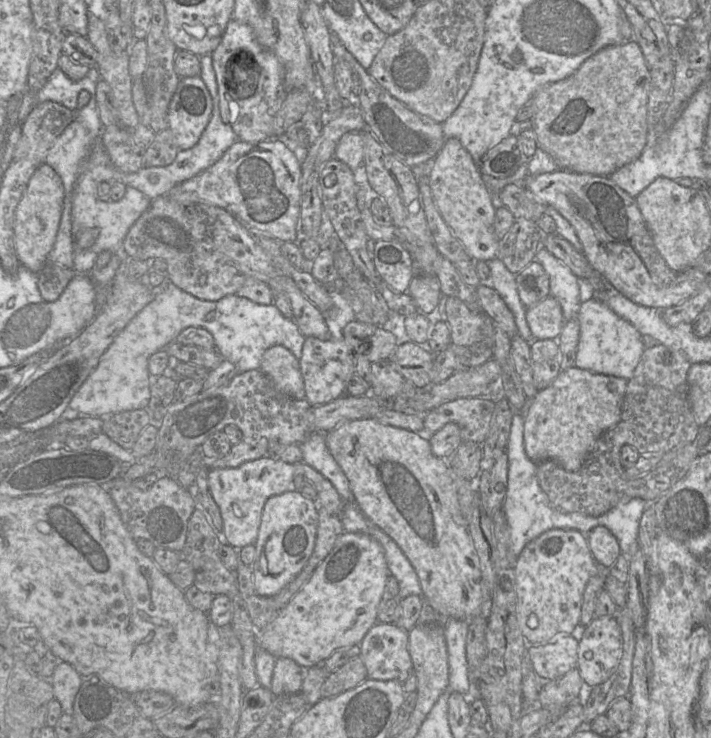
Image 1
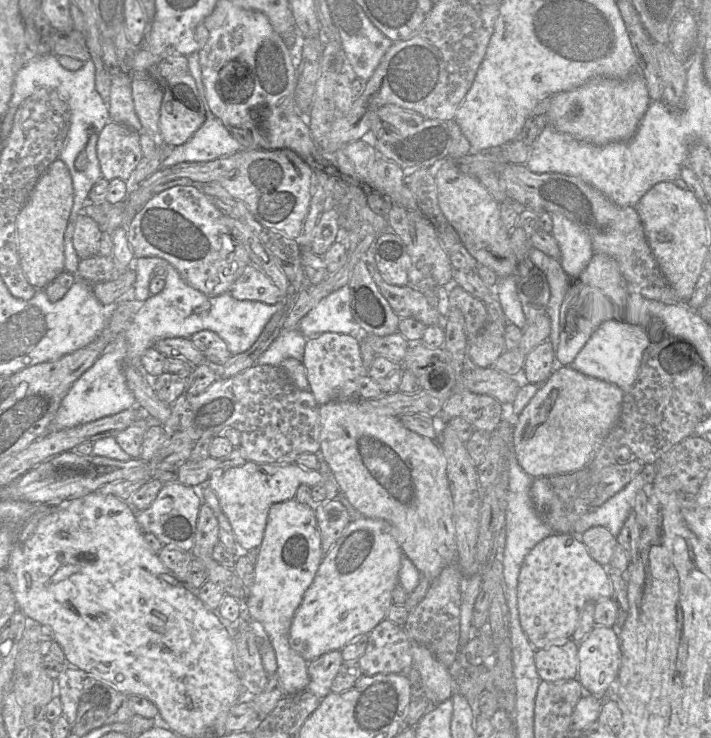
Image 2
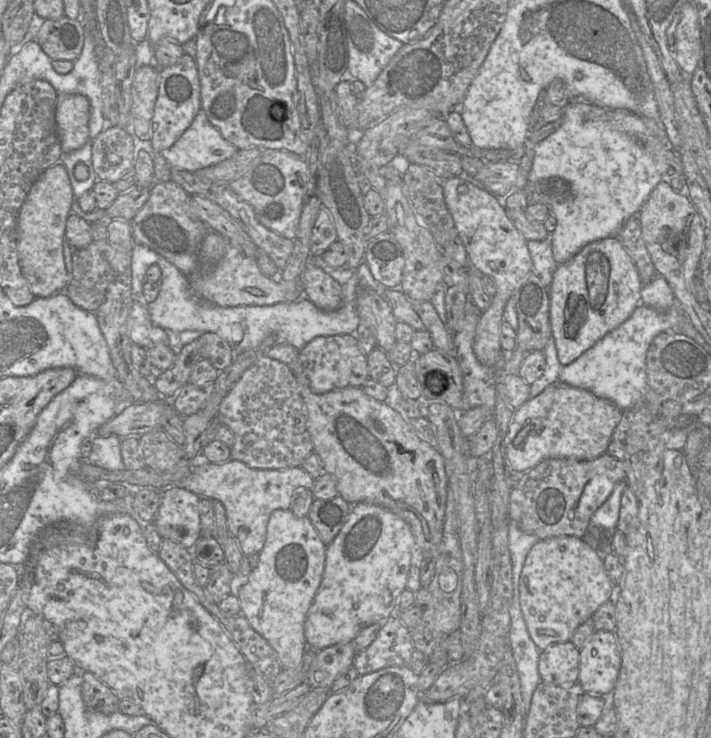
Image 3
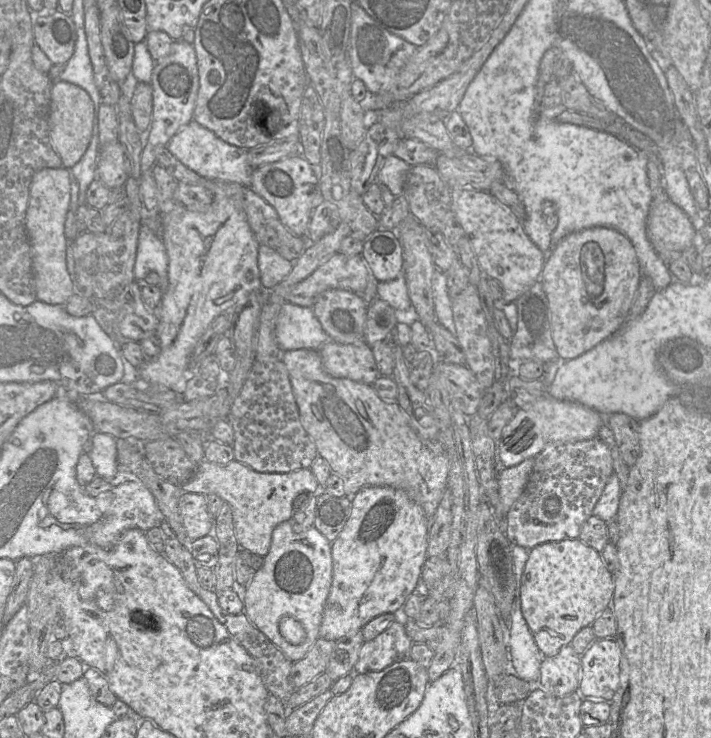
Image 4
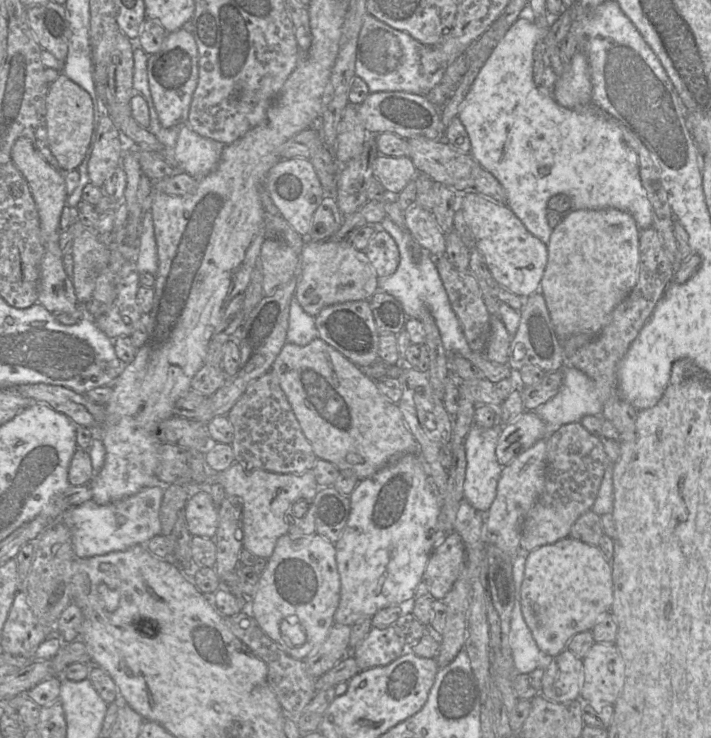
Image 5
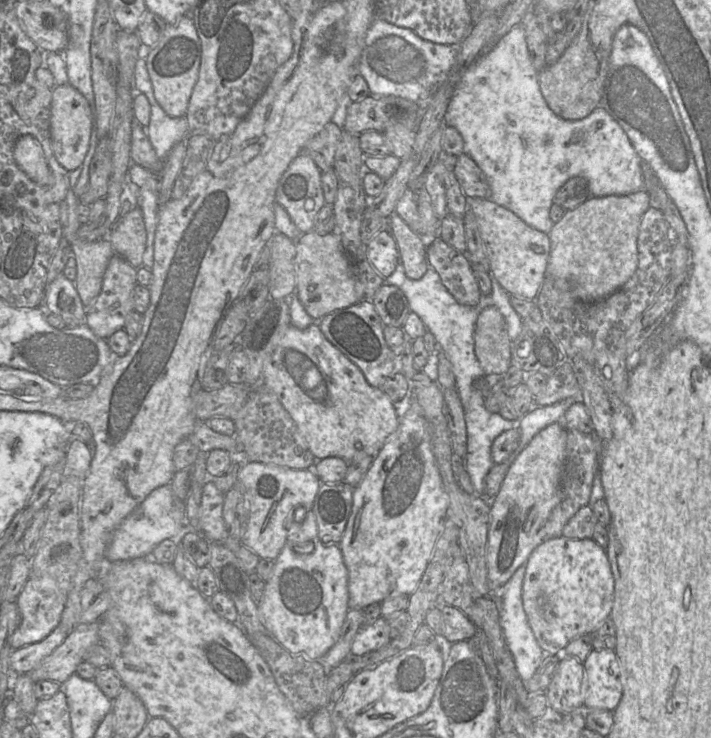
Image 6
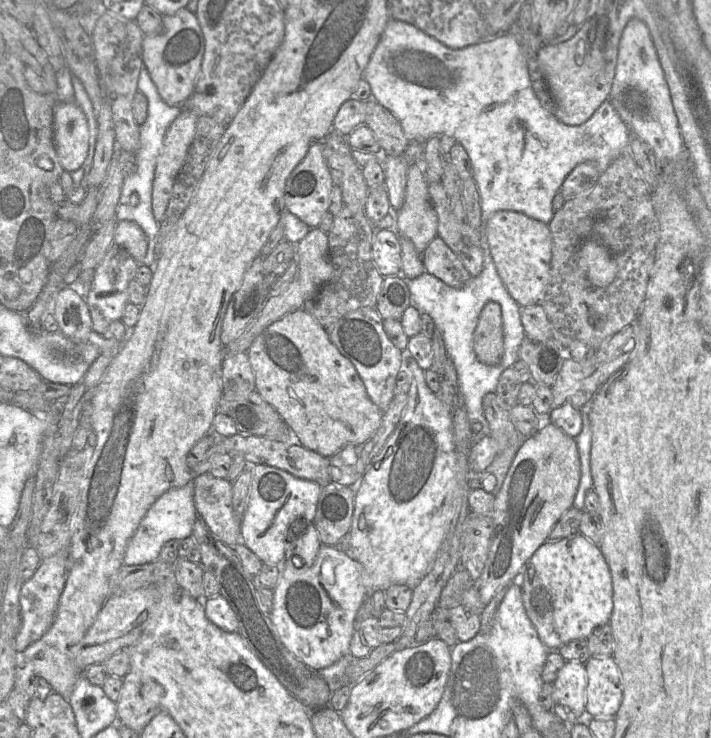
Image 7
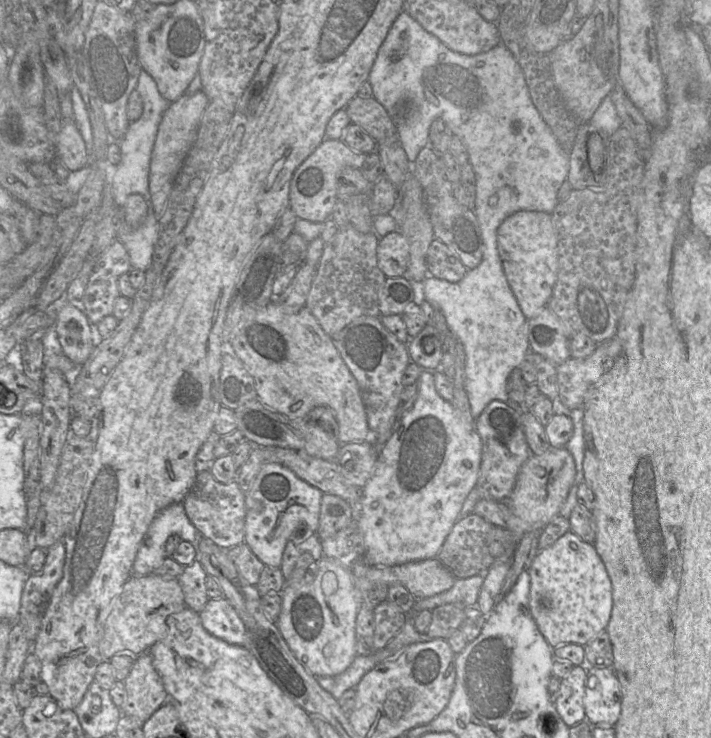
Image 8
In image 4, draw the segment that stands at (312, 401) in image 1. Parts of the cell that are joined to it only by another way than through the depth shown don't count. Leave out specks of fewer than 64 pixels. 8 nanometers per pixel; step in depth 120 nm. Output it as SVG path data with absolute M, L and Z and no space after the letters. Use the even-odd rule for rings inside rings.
M330 340L319 352L323 369L334 378L372 385L381 377L372 348L366 342L340 344Z

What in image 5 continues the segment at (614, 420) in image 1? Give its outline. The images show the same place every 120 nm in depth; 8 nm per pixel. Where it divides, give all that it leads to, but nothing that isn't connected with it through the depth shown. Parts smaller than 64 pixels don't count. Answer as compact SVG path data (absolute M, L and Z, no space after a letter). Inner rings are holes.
M525 410L513 423L502 428L496 446L498 463L504 467L537 440L547 437L545 422L531 410Z

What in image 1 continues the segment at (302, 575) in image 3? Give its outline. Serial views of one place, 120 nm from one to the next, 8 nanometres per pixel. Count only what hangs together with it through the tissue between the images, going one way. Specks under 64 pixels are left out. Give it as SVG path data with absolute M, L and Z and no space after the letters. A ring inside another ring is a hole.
M288 490L266 501L255 543L253 582L258 595L270 597L280 592L303 569L316 541L319 506L299 491ZM276 658L271 683L272 693L278 696L300 692L305 670L290 658Z

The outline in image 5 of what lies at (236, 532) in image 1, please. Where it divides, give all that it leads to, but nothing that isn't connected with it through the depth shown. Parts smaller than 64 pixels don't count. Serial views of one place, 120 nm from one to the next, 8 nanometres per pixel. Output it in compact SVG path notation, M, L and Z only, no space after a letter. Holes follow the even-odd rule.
M234 462L228 469L220 472L210 471L209 476L206 476L205 482L202 484L212 485L220 483L223 485L227 496L237 496L243 501L242 510L242 530L243 530L243 547L248 549L256 557L269 559L272 555L277 540L284 534L287 534L292 525L294 517L292 513L292 504L300 499L305 499L309 506L314 501L314 498L320 487L315 479L313 469L303 473L275 473L262 469L246 469L240 462Z

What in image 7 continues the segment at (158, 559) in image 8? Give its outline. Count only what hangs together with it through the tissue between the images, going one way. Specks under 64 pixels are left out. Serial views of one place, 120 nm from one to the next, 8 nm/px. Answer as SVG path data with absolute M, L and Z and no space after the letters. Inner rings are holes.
M194 480L185 486L168 490L153 503L141 520L127 545L124 564L141 565L158 560L161 549L167 541L183 540L192 536L197 516L194 504Z

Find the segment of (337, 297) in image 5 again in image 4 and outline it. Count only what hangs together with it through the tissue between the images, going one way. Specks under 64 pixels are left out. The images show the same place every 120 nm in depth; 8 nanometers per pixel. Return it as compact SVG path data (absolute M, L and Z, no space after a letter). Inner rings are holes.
M337 252L306 279L290 287L285 301L313 308L318 296L328 289L361 294L368 282L367 267L362 255L347 256Z

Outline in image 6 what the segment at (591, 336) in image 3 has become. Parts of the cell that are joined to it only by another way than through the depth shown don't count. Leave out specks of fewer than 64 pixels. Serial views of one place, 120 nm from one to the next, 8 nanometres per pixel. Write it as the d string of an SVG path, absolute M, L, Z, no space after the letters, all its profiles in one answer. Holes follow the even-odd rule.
M645 190L629 194L626 196L607 196L607 197L590 197L586 202L576 207L574 210L566 210L563 218L553 225L549 234L550 253L548 257L547 275L552 278L557 288L564 292L575 294L579 300L585 303L596 303L606 299L608 296L619 290L634 274L638 267L638 249L637 239L641 219L650 207L650 197Z

